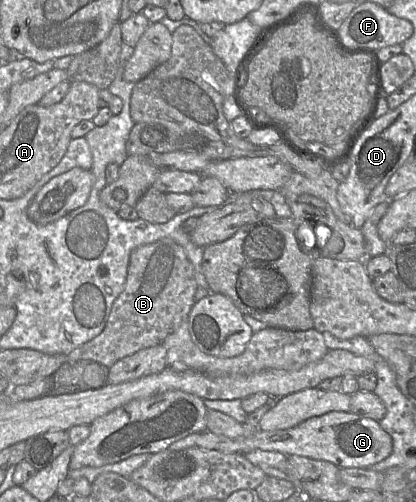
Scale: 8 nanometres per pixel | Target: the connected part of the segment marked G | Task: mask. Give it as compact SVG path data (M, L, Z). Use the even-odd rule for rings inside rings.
M332 411L321 416L312 417L295 427L263 431L238 438L228 438L209 431L200 434L196 446L217 450L223 453L246 454L256 449L298 455L315 460L331 462L339 468L368 468L386 459L393 451L393 440L383 430L379 421L345 411Z

